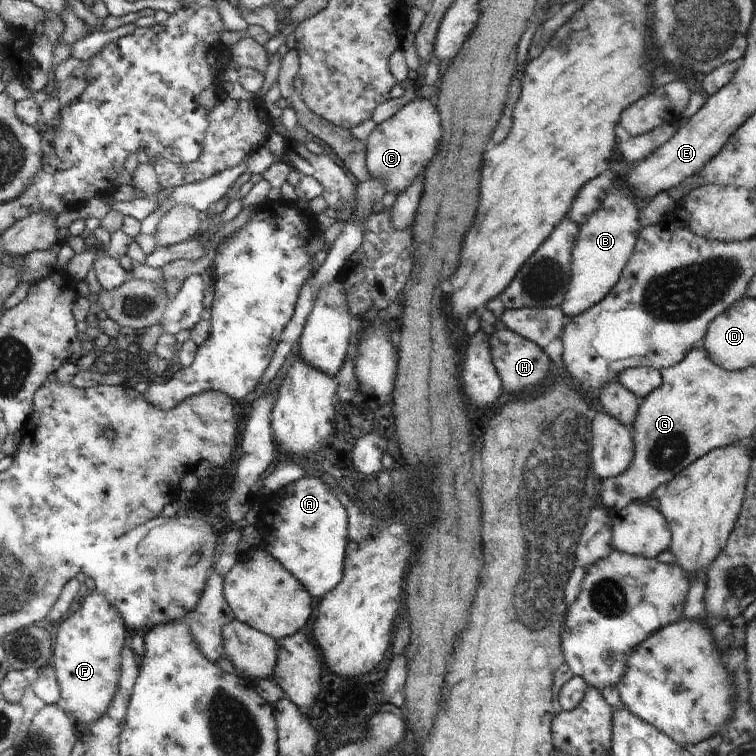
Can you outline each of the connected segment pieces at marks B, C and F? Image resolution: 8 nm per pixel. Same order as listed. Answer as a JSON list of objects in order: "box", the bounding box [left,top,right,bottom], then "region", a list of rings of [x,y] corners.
[{"box":[559,179,641,316],"region":[[[616,179],[608,196],[596,208],[596,212],[592,216],[588,216],[588,220],[579,226],[580,232],[578,232],[574,248],[572,248],[570,288],[564,296],[564,302],[559,306],[564,315],[578,316],[591,306],[598,304],[610,294],[612,288],[621,279],[622,271],[634,252],[634,245],[641,231],[640,218],[638,218],[640,211],[638,212],[631,188]]]},{"box":[366,97,443,194],"region":[[[419,97],[402,106],[392,118],[376,125],[366,145],[366,170],[372,178],[378,178],[386,185],[386,192],[402,194],[414,180],[424,175],[434,154],[439,150],[443,128],[436,106],[428,99]]]},{"box":[50,593,131,725],"region":[[[94,593],[86,596],[79,610],[54,627],[54,656],[50,663],[56,670],[56,682],[62,695],[62,706],[80,725],[98,722],[114,694],[120,680],[122,653],[131,633],[124,626],[118,610],[102,596]]]}]

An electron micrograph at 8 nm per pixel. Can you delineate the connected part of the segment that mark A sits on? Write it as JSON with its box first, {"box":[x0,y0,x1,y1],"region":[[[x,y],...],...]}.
{"box":[254,474,348,598],"region":[[[307,474],[273,495],[267,495],[257,520],[254,525],[262,534],[264,550],[301,582],[314,598],[322,598],[338,586],[344,574],[348,519],[346,508],[334,496],[325,478]]]}

